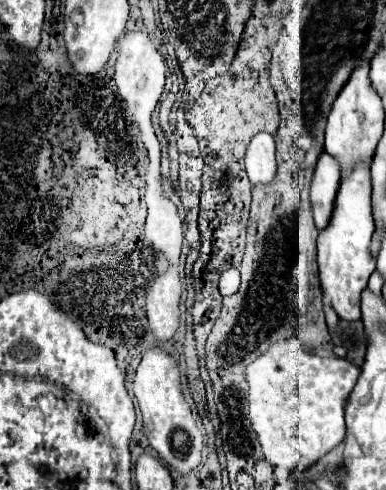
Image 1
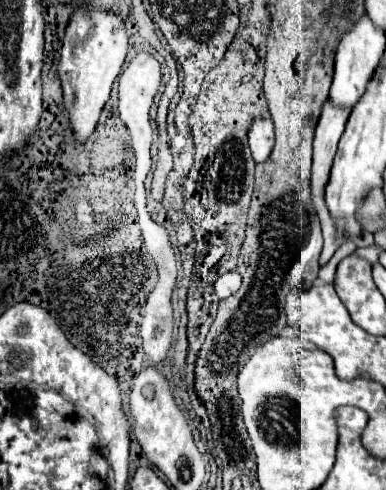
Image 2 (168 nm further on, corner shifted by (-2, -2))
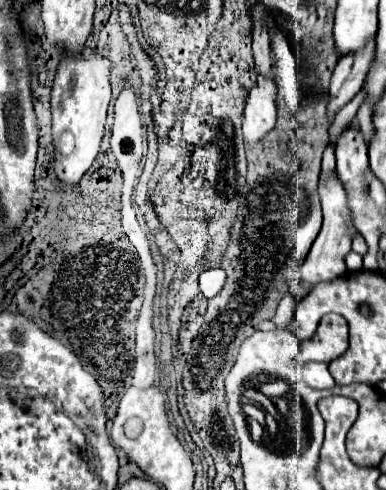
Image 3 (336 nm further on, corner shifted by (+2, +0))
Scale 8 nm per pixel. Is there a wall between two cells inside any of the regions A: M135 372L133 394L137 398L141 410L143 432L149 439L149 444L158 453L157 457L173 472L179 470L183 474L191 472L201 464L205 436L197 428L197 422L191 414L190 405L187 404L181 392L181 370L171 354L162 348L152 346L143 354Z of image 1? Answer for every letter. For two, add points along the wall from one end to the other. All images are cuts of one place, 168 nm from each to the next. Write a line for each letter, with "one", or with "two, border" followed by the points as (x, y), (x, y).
A: one

